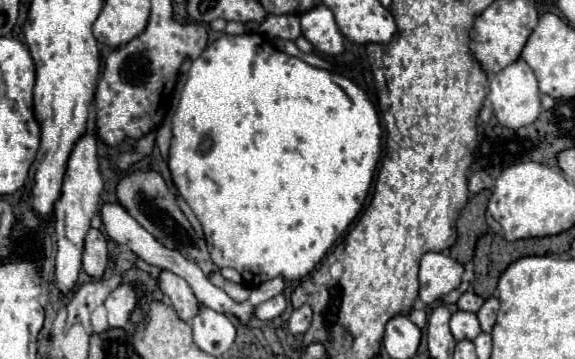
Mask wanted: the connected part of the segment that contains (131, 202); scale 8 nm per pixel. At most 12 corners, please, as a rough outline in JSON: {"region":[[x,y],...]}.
{"region":[[157,172],[117,184],[123,208],[161,244],[193,260],[233,300],[251,288],[225,280]]}

